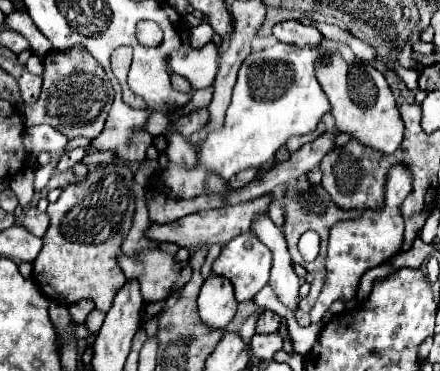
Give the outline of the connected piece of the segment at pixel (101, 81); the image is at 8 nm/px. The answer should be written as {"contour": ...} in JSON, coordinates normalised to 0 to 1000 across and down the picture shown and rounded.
{"contour":[[[175,124],[175,135],[161,135],[157,146],[125,135],[111,140],[98,156],[98,178],[98,243],[89,270],[75,286],[57,291],[57,340],[93,334],[93,318],[107,318],[102,329],[152,372],[220,372],[234,356],[234,334],[257,280],[257,232],[230,173]]]}

